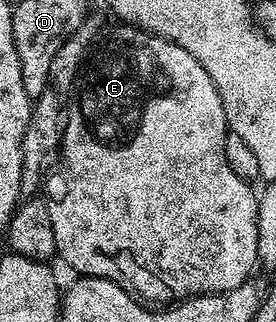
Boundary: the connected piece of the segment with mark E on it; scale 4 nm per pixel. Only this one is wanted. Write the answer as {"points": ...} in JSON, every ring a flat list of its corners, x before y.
{"points":[[132,25,118,26,118,31,113,31,105,39,105,47,109,51,113,51,110,55,97,55,93,60,90,58,83,67,83,79,87,82,80,84,79,90,76,92,75,100,77,104,68,108,67,114,63,120,63,130,61,133,61,146,59,148,59,156,61,160,57,163,57,168,53,172,48,172,47,178,43,183,43,198,47,205,47,213,51,213,51,229,55,229,55,245,57,246,56,254,61,255,61,259,70,267,71,270,77,271,78,276,92,277,94,279,106,279,112,283,118,283,124,291,132,293,134,296,140,297,142,300,148,301,153,305,173,305,178,301,194,298,198,295,224,295,225,292,241,287,244,283,250,282,253,266,258,266,257,258,257,200,258,196,253,195,253,191,246,180,238,177,231,169,231,165,227,165,227,153,225,152,225,137,227,134,227,124,225,122,225,114,223,113,223,101,219,101,219,91,215,89,215,85,211,81,211,77,207,77,207,71,203,69,203,65,199,65,199,61,195,61,195,57,191,57,191,53,187,53,187,49,179,49,179,45,175,45,171,41,167,41,158,35,150,35,148,31,142,31,140,27]]}

